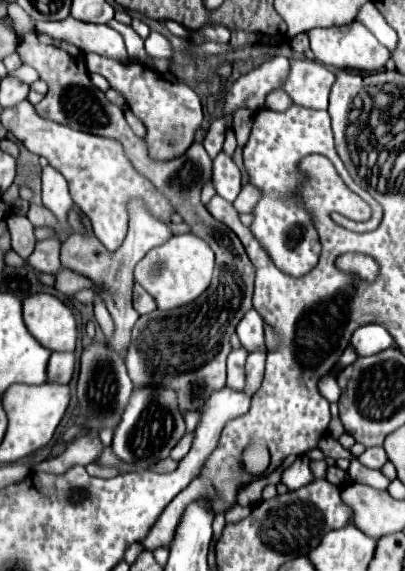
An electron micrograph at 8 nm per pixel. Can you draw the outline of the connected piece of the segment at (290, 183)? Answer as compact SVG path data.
M294 105L284 113L260 109L254 115L252 133L248 143L244 145L244 165L248 171L248 179L252 185L264 191L260 203L254 209L256 219L250 229L260 241L260 245L266 249L274 265L286 275L306 275L308 271L316 267L318 255L320 255L320 243L318 243L318 235L312 225L312 219L304 211L304 207L300 207L292 199L292 193L302 183L302 175L298 173L298 161L310 153L322 153L324 157L328 157L334 163L338 175L346 181L346 185L352 185L352 191L358 193L372 207L372 217L364 223L356 223L356 229L376 229L380 219L380 205L374 201L374 197L368 191L356 185L344 169L334 149L330 117L326 111L306 109L300 105Z

